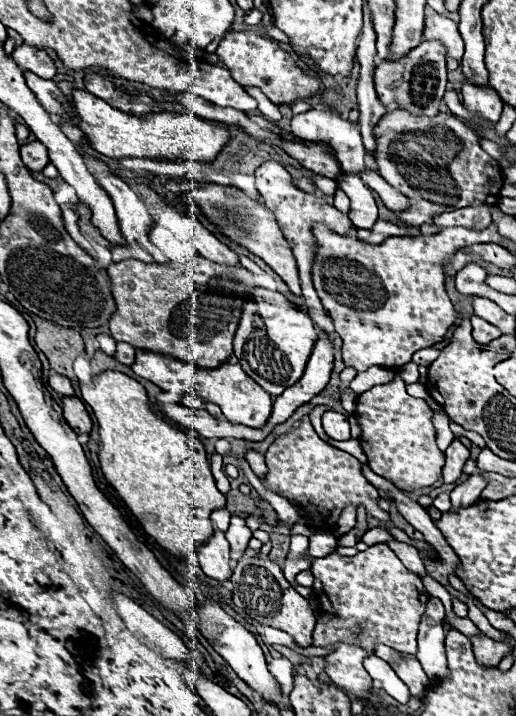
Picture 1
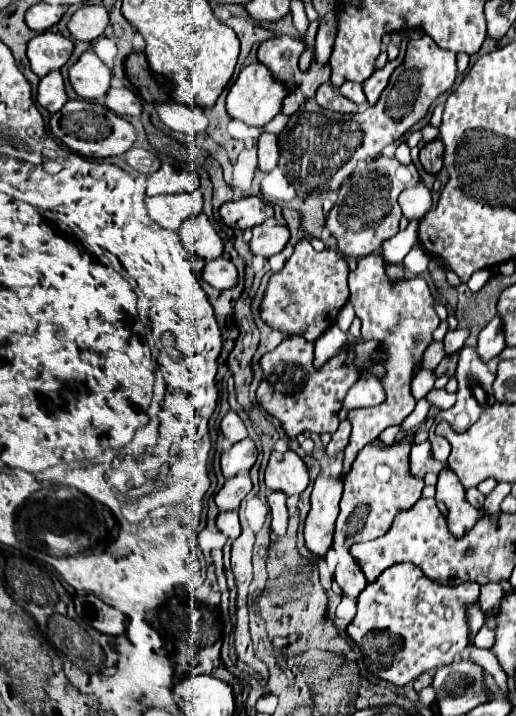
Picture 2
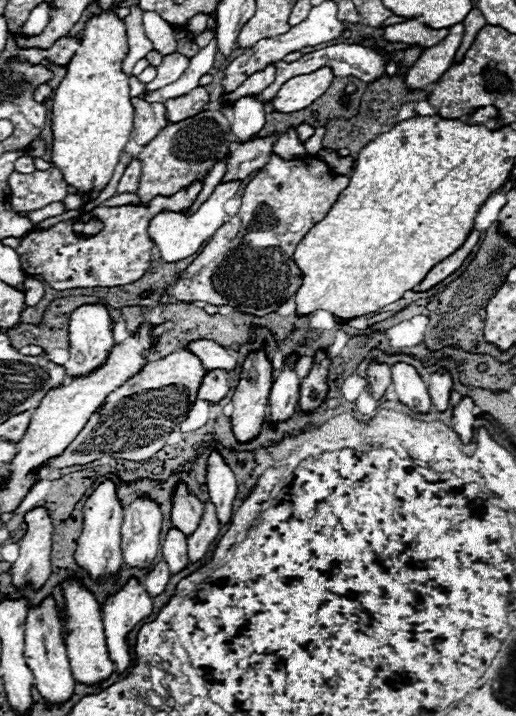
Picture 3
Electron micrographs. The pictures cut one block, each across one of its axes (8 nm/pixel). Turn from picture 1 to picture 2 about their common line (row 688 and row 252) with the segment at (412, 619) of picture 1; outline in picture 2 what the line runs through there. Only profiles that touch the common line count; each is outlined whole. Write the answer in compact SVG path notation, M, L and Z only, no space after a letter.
M378 156L372 162L356 168L348 182L338 190L338 200L328 214L326 228L338 240L338 250L344 256L362 258L376 252L382 242L392 238L398 232L398 222L402 210L398 206L398 196L402 190L418 184L418 170L414 164L400 164L396 158Z

